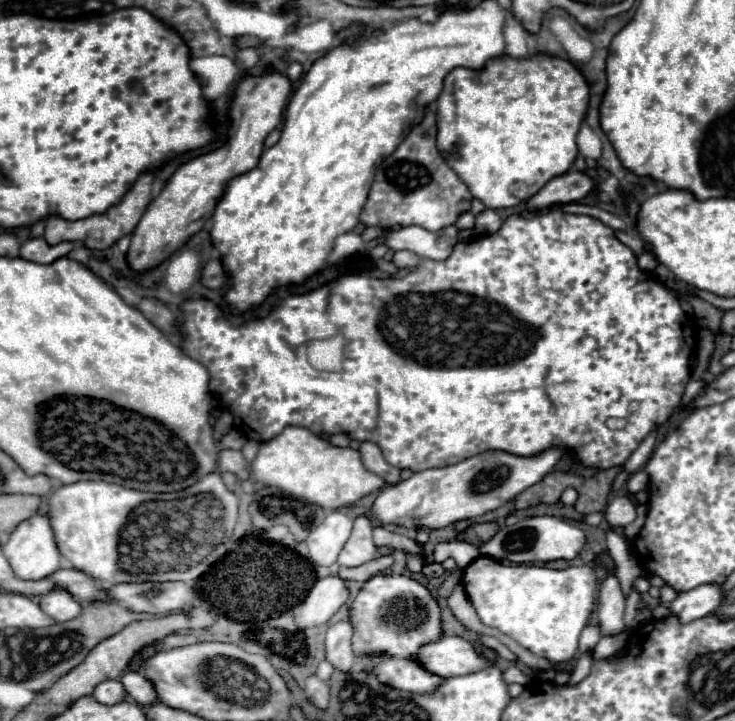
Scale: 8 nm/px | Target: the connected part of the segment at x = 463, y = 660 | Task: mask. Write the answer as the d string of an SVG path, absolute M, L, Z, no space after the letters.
M446 635L422 645L418 653L412 657L412 661L440 677L474 673L476 669L484 669L484 665L490 665L484 657L480 657L474 651L470 641Z

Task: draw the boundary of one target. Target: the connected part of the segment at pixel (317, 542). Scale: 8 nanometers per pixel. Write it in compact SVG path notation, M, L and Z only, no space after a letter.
M332 511L324 517L324 521L308 535L306 545L310 557L324 567L336 563L340 549L348 541L348 533L352 531L352 519L340 511Z

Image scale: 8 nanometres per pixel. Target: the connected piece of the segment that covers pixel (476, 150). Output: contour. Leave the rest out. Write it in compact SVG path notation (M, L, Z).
M500 57L488 61L482 71L466 67L452 69L444 79L444 89L436 101L438 151L450 169L464 181L472 197L490 209L516 207L536 195L552 177L566 173L578 153L576 133L588 109L588 83L582 73L560 57L514 59Z

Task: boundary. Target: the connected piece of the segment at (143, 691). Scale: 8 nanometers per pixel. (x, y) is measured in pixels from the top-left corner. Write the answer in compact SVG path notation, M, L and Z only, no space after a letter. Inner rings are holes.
M128 671L120 677L120 683L124 685L126 693L140 705L148 705L156 699L156 693L154 693L152 685L148 685L148 679L142 673Z

